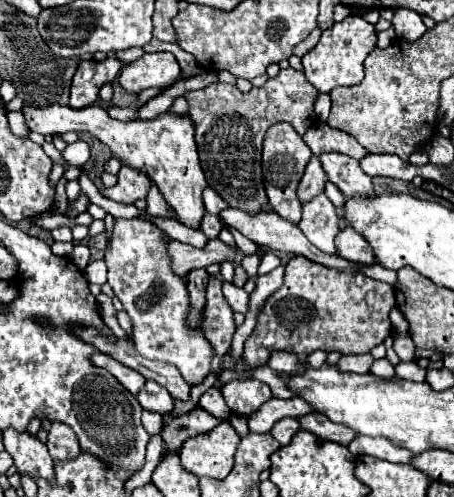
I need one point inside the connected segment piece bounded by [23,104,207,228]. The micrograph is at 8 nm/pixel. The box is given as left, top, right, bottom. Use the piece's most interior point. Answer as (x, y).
(164, 150)

